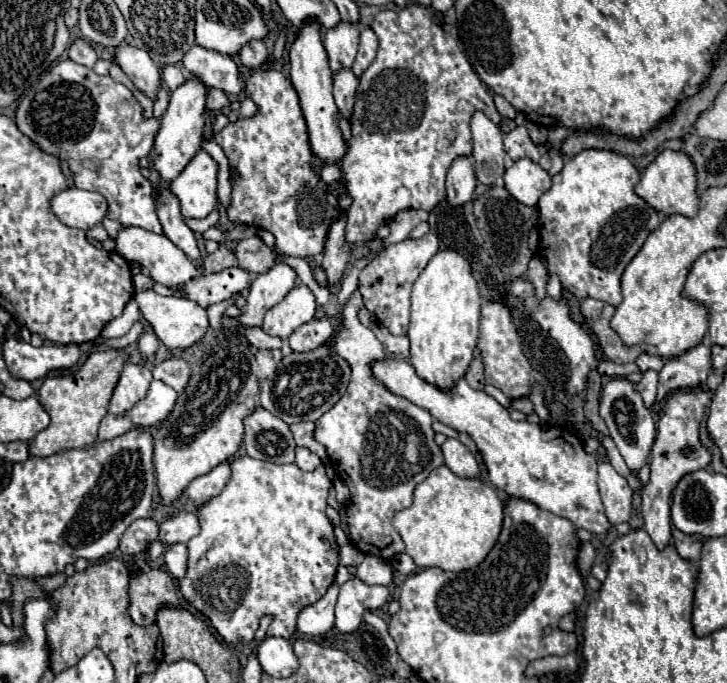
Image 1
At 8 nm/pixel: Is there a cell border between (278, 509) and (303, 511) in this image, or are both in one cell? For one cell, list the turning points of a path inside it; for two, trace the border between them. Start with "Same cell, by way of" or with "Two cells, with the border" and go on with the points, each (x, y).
Same cell, by way of (288, 516)

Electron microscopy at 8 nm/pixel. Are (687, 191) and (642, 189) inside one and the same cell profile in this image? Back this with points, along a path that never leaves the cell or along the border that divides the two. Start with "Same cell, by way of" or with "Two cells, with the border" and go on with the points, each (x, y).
Same cell, by way of (665, 187)

